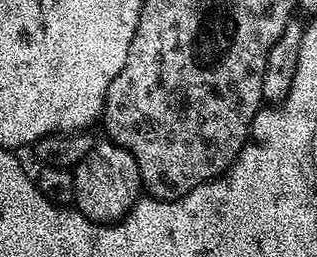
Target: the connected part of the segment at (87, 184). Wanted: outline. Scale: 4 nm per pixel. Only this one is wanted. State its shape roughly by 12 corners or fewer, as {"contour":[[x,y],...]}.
{"contour":[[97,142],[73,172],[73,204],[122,219],[143,188],[136,159]]}

